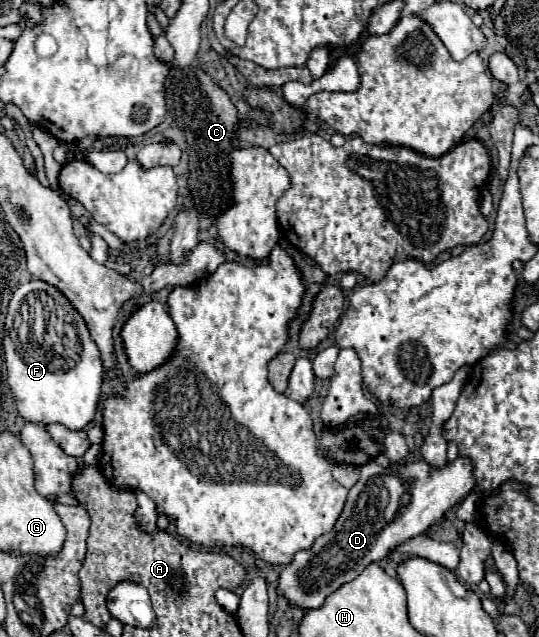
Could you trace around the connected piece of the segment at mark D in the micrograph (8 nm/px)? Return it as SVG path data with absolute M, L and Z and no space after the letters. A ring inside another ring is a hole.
M457 458L443 470L435 470L423 460L391 464L389 470L377 462L361 466L359 480L349 490L347 504L333 532L323 534L309 550L295 554L279 576L279 592L293 608L321 608L329 594L355 580L365 566L387 558L403 542L427 532L433 522L471 492L473 484L471 462L465 458Z

